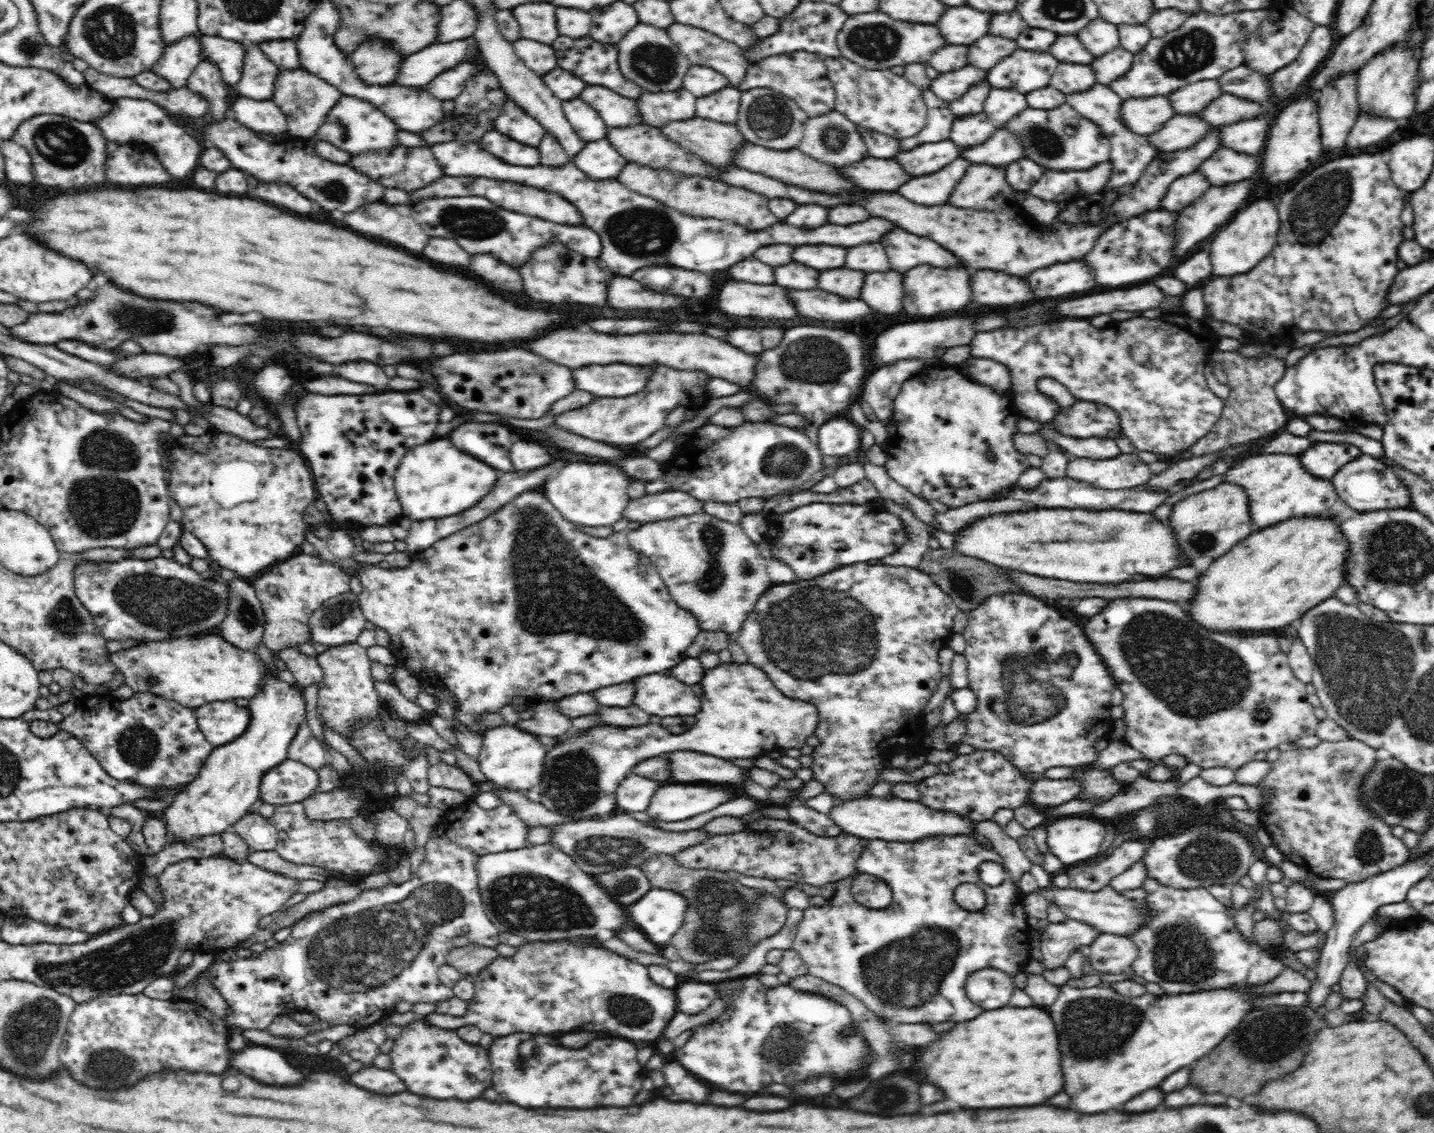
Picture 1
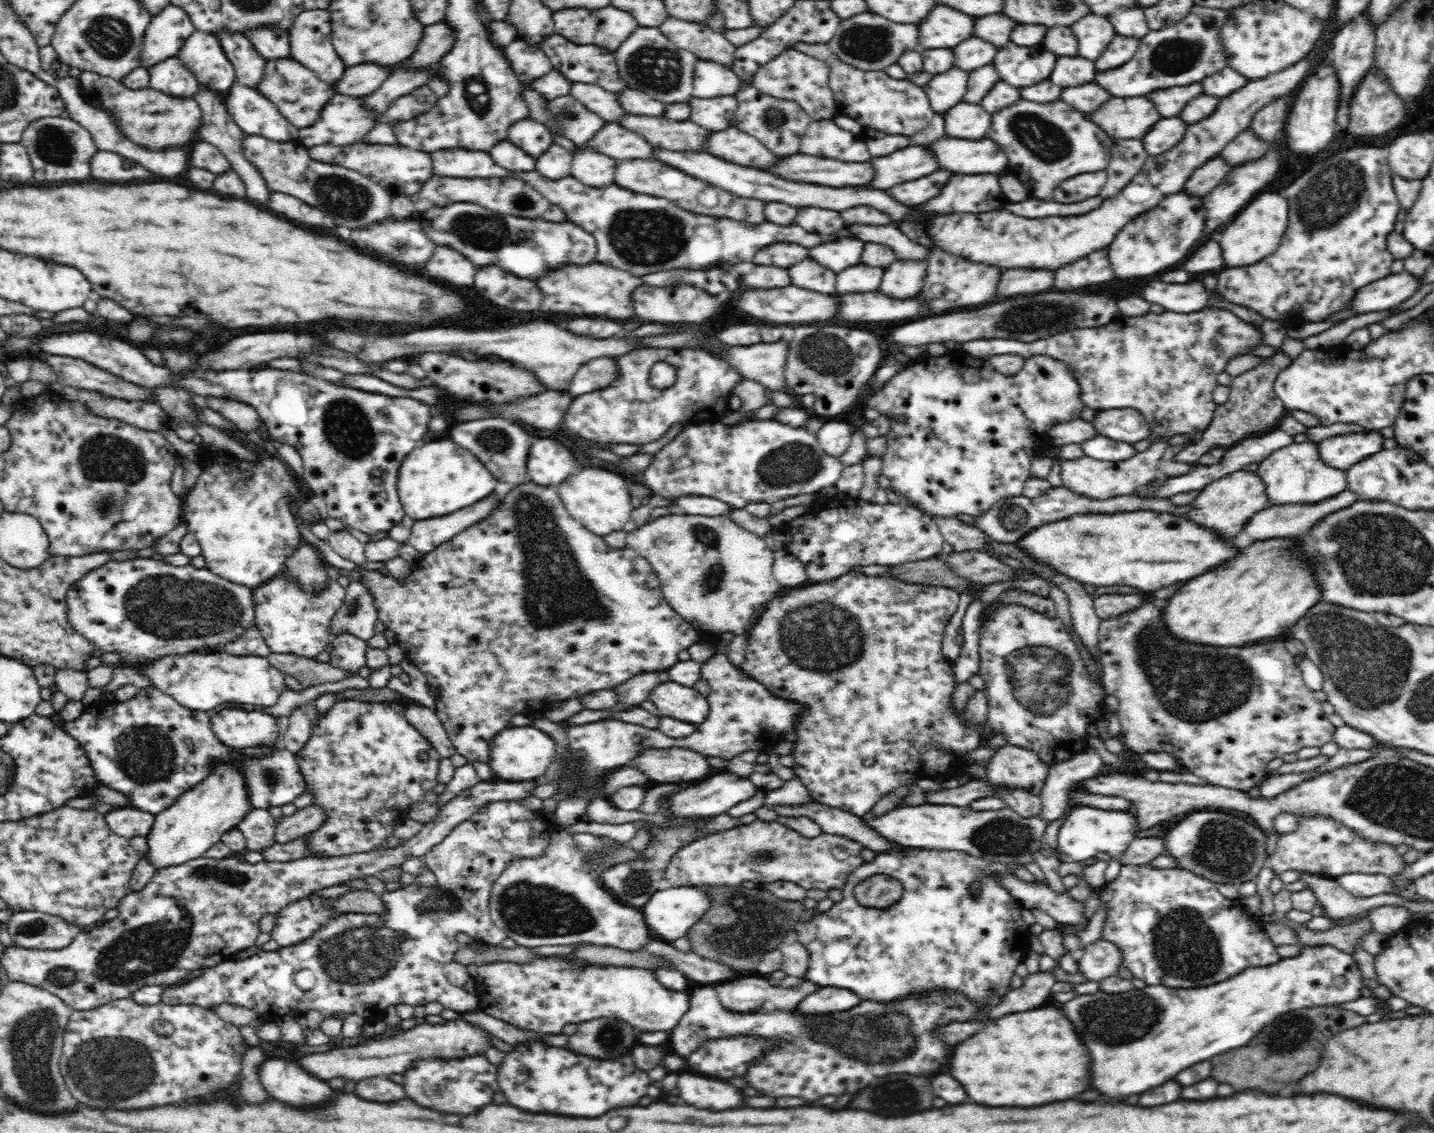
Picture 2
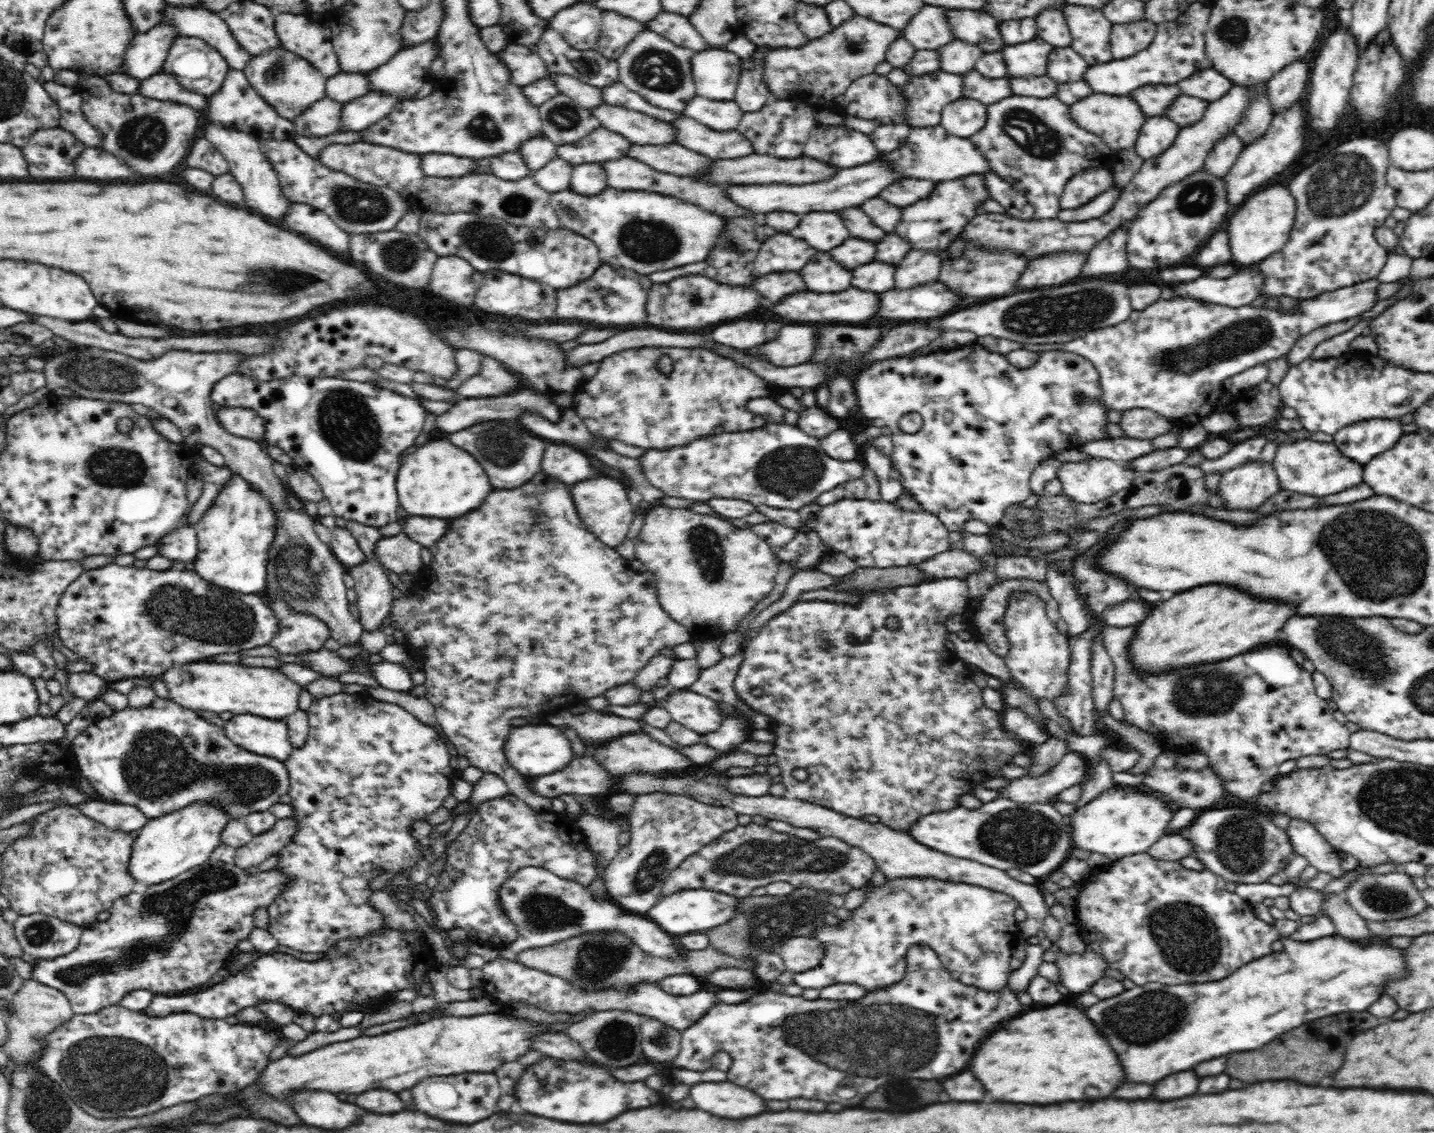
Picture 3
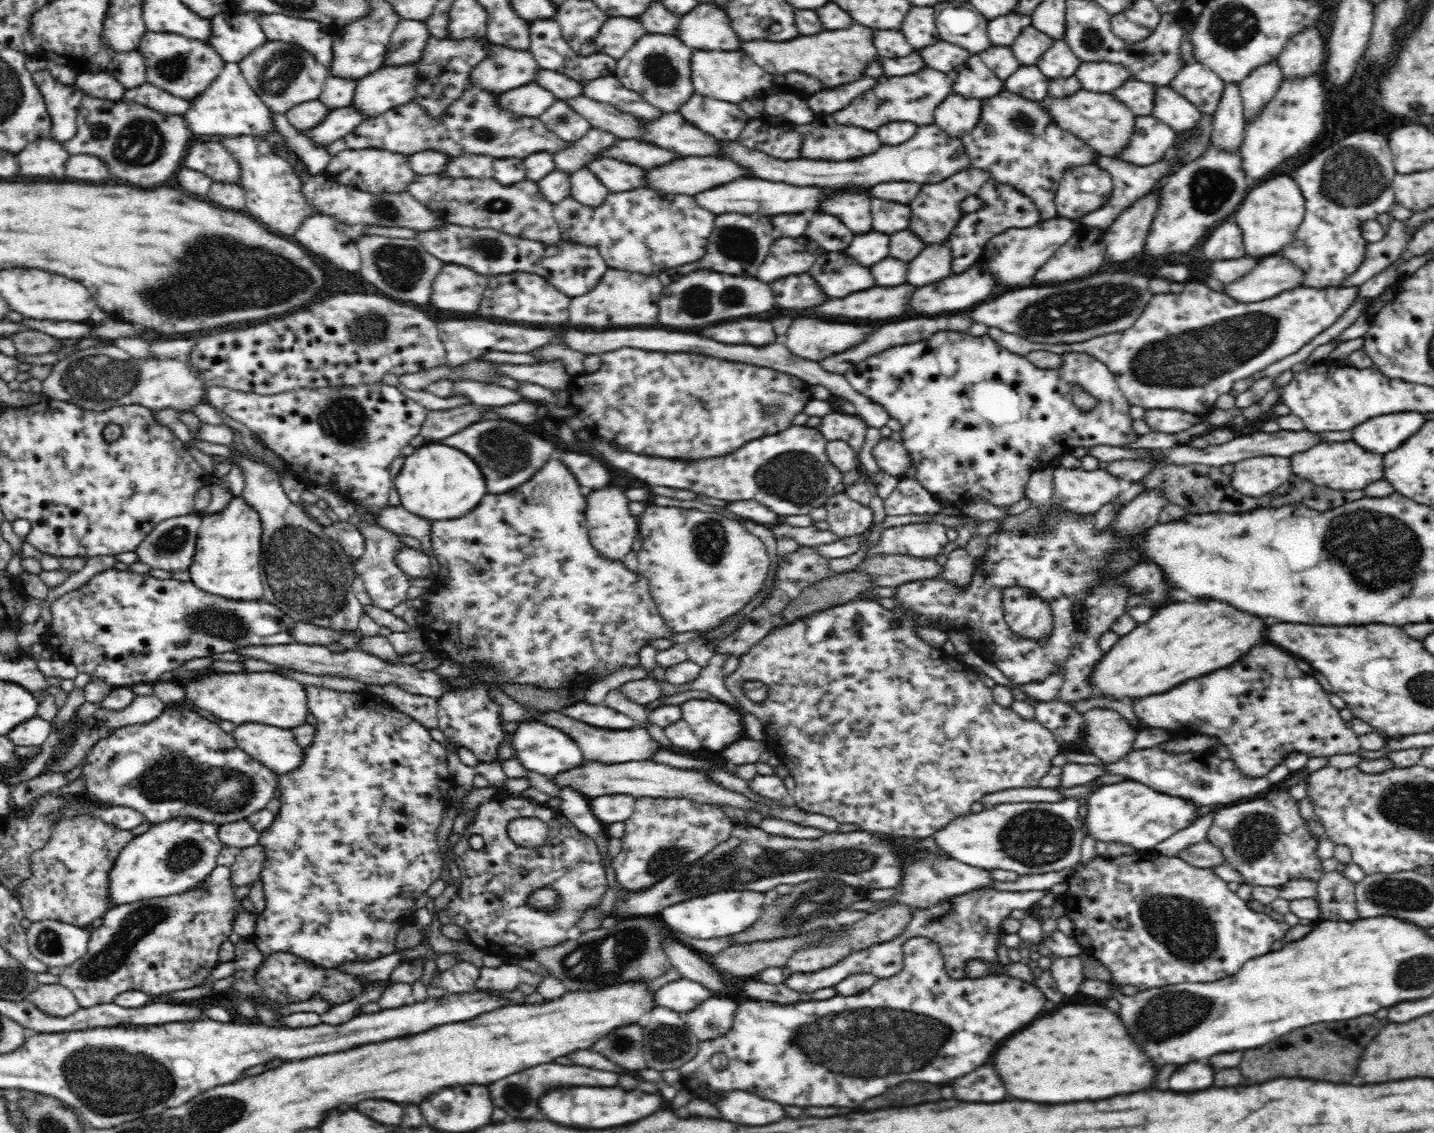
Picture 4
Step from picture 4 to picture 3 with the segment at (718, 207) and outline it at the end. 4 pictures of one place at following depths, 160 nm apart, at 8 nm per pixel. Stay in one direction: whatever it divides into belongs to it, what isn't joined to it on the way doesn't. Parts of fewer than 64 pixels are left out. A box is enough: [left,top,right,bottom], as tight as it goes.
[726,162,900,214]

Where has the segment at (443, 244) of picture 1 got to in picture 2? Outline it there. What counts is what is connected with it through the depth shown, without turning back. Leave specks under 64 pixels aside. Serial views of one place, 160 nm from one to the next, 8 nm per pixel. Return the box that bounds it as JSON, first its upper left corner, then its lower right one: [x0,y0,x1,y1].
[424,248,476,286]

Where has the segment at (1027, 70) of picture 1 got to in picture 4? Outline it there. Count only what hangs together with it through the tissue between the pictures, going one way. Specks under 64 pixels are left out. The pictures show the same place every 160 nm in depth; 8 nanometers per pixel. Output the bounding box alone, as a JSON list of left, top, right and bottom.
[1010,24,1054,66]

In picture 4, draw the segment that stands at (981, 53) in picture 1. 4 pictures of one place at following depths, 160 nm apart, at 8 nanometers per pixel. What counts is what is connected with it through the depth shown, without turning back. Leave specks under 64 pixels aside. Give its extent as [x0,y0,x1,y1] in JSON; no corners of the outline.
[914,42,971,73]

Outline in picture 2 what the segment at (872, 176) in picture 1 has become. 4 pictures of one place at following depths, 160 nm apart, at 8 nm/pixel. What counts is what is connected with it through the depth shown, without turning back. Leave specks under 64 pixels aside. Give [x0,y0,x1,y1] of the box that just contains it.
[766,153,874,188]

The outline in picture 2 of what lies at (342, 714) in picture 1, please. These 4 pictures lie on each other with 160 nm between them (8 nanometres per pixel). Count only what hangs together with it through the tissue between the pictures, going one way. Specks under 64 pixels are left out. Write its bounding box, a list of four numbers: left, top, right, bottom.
[329,630,367,670]

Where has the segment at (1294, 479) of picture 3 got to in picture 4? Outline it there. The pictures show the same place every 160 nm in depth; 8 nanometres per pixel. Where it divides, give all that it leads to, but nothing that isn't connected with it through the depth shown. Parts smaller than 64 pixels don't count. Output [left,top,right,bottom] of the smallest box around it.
[1290,442,1385,491]

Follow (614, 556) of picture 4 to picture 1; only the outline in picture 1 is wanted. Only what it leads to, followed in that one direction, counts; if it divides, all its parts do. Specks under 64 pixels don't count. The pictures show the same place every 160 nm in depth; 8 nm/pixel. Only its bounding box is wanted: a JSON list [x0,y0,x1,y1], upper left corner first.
[542,462,632,527]

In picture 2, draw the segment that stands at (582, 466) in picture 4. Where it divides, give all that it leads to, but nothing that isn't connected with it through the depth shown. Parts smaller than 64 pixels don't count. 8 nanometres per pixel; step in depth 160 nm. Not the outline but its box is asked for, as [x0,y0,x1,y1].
[528,438,578,487]

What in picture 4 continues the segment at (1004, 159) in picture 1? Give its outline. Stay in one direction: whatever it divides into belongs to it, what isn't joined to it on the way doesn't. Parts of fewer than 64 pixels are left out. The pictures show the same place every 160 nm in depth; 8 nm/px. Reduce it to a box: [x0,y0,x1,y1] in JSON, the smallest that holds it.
[718,123,971,188]

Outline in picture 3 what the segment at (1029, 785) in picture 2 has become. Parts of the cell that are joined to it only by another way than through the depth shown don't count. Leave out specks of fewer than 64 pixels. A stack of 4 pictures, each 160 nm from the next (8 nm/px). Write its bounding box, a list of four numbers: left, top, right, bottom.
[1028,734,1070,777]

